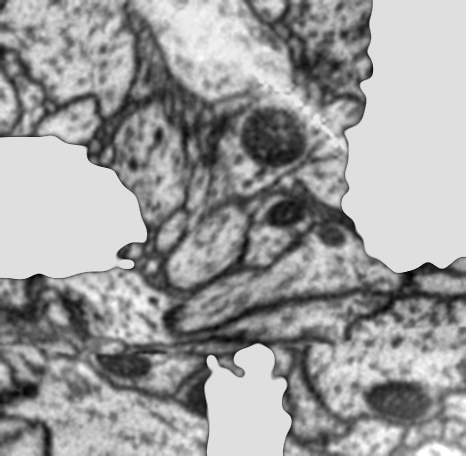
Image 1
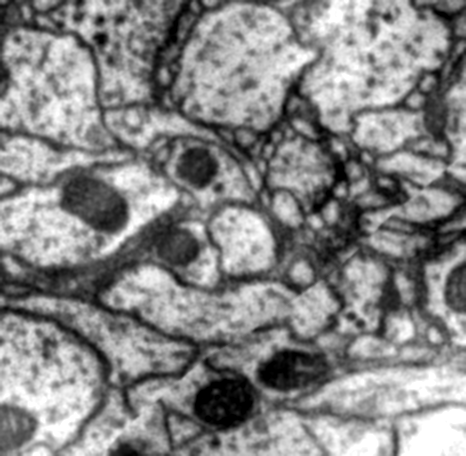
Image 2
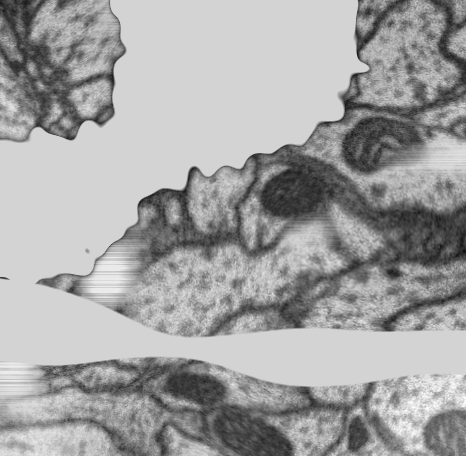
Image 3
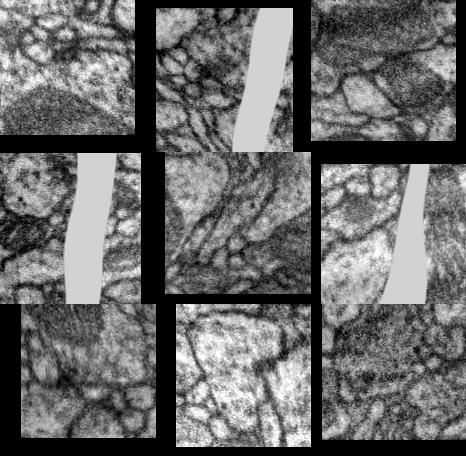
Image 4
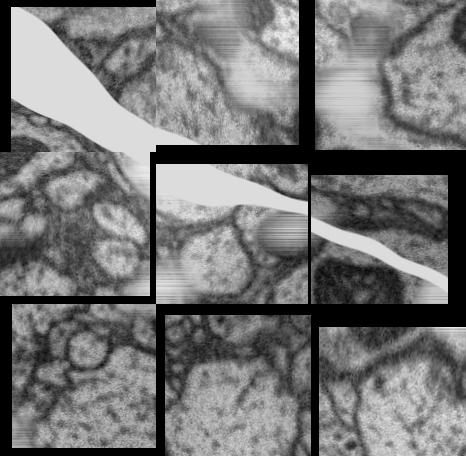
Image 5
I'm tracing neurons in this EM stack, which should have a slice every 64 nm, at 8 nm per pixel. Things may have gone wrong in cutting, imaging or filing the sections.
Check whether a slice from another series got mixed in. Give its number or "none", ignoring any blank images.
4

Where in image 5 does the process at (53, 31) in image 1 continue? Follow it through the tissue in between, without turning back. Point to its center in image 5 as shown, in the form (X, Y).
(104, 428)

